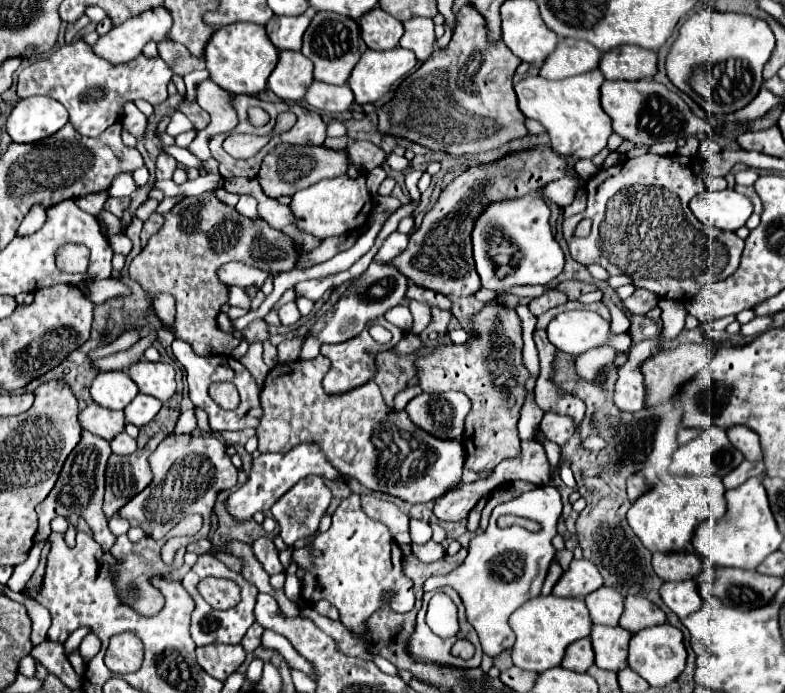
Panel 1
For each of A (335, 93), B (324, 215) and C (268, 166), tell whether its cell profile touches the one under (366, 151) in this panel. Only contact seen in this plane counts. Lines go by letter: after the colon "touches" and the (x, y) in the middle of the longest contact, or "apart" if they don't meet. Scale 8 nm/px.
A: apart
B: touches (358, 169)
C: touches (348, 158)

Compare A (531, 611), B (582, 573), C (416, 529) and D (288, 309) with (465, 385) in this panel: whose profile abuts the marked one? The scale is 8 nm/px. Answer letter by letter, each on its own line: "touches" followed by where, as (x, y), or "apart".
A: apart
B: apart
C: apart
D: apart

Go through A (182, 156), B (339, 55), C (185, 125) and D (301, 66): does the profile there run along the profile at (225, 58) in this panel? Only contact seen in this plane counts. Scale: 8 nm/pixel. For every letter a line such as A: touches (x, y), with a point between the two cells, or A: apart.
A: apart
B: apart
C: apart
D: touches (273, 70)

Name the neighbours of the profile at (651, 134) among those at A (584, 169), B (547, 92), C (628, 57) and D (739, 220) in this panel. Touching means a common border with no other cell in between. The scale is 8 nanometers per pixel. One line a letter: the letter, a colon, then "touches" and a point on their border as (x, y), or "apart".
A: apart
B: touches (602, 106)
C: touches (629, 80)
D: apart

